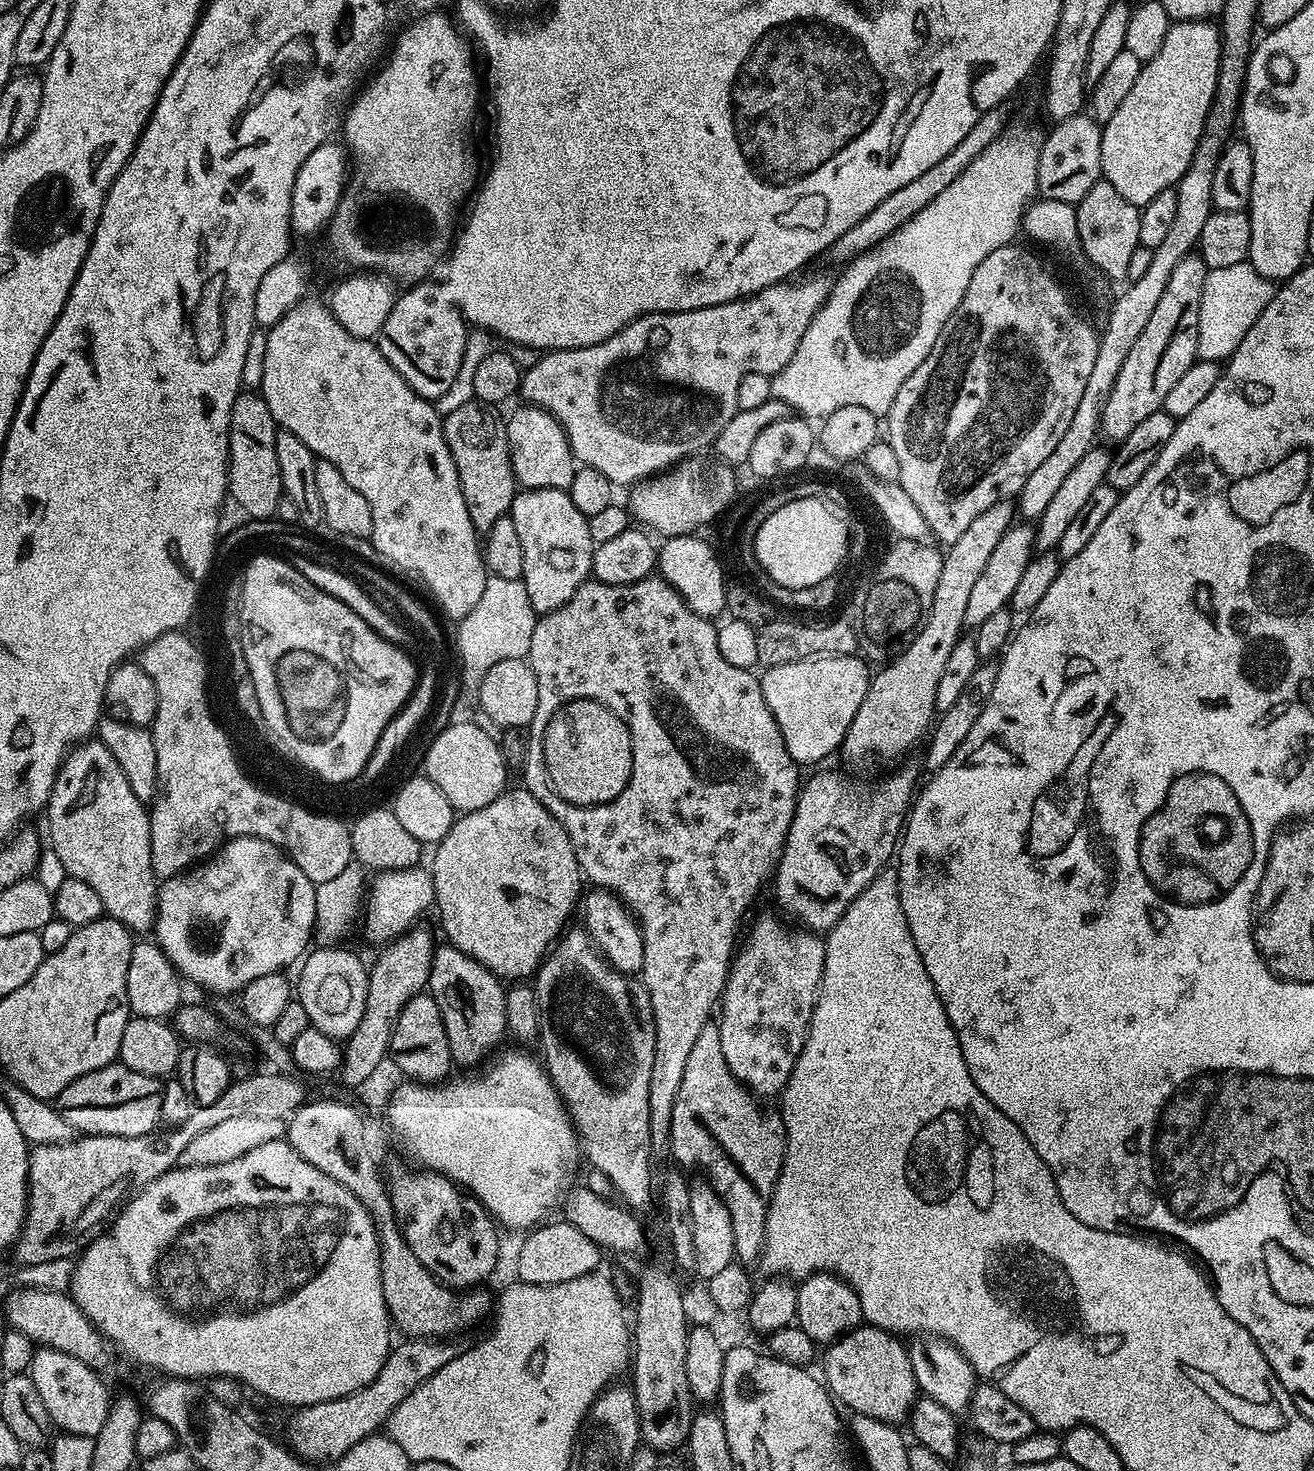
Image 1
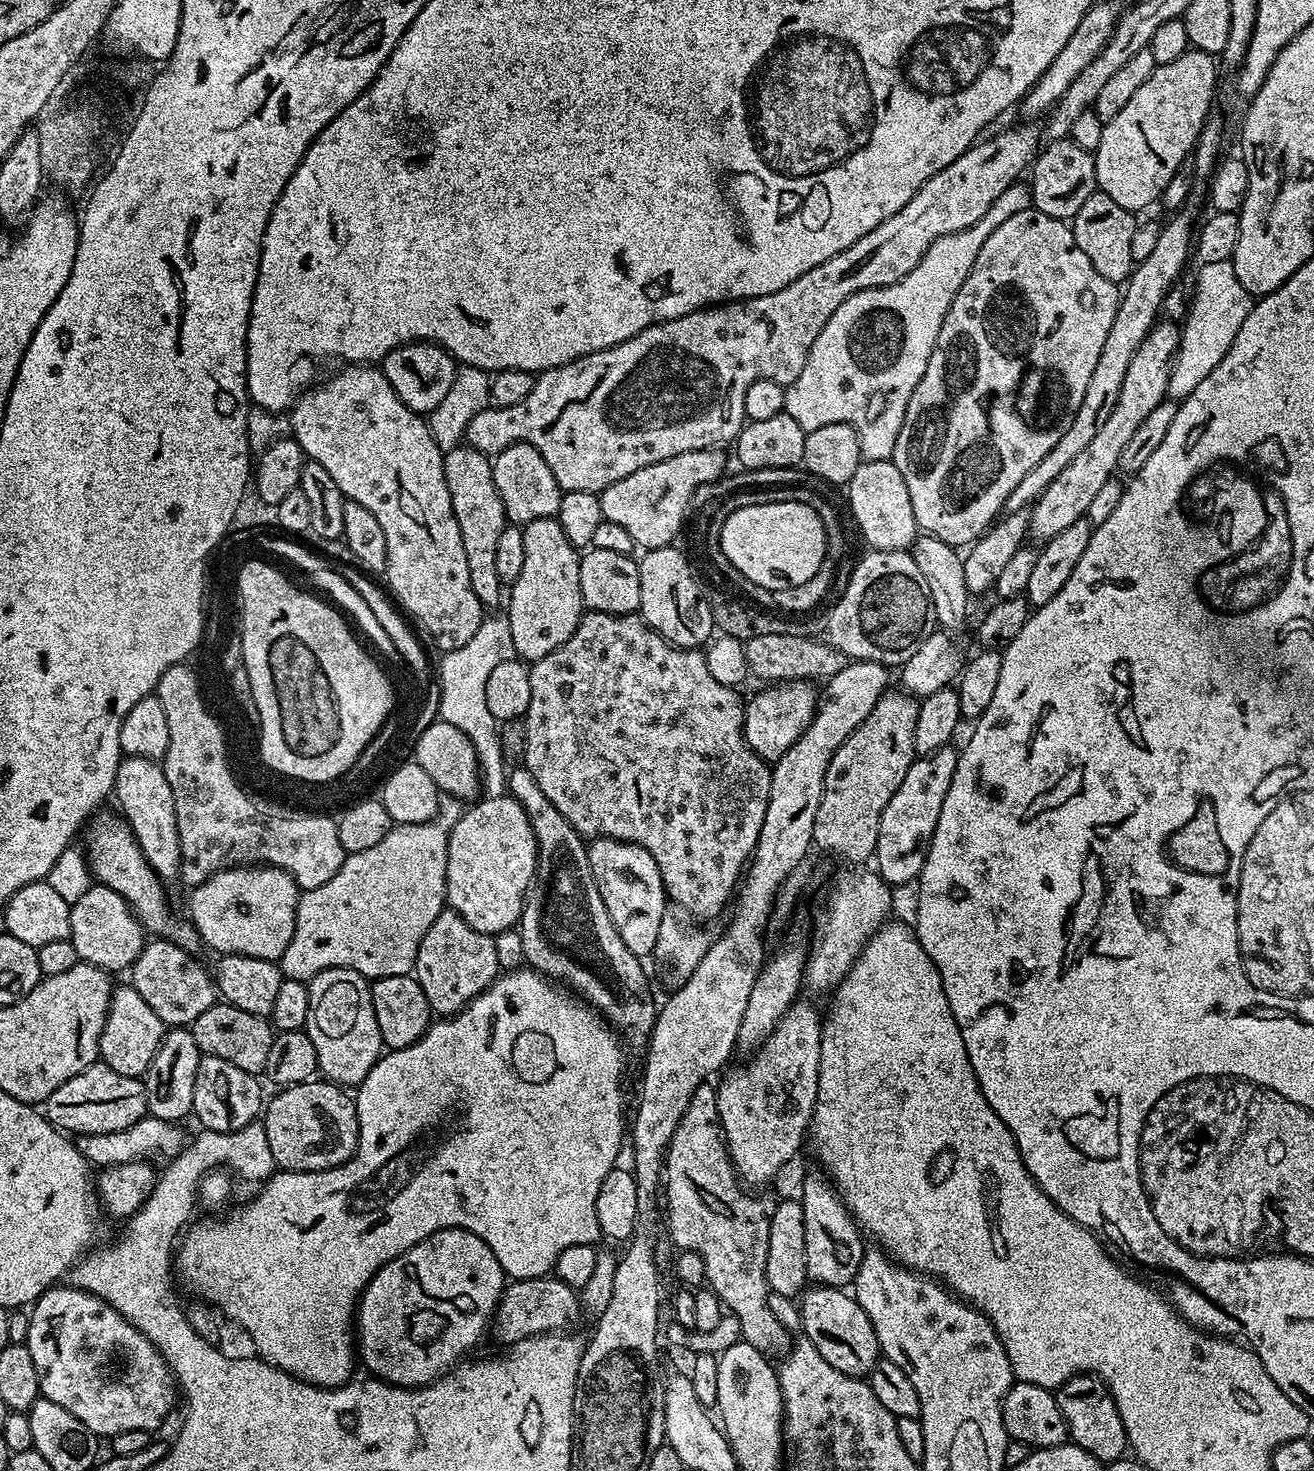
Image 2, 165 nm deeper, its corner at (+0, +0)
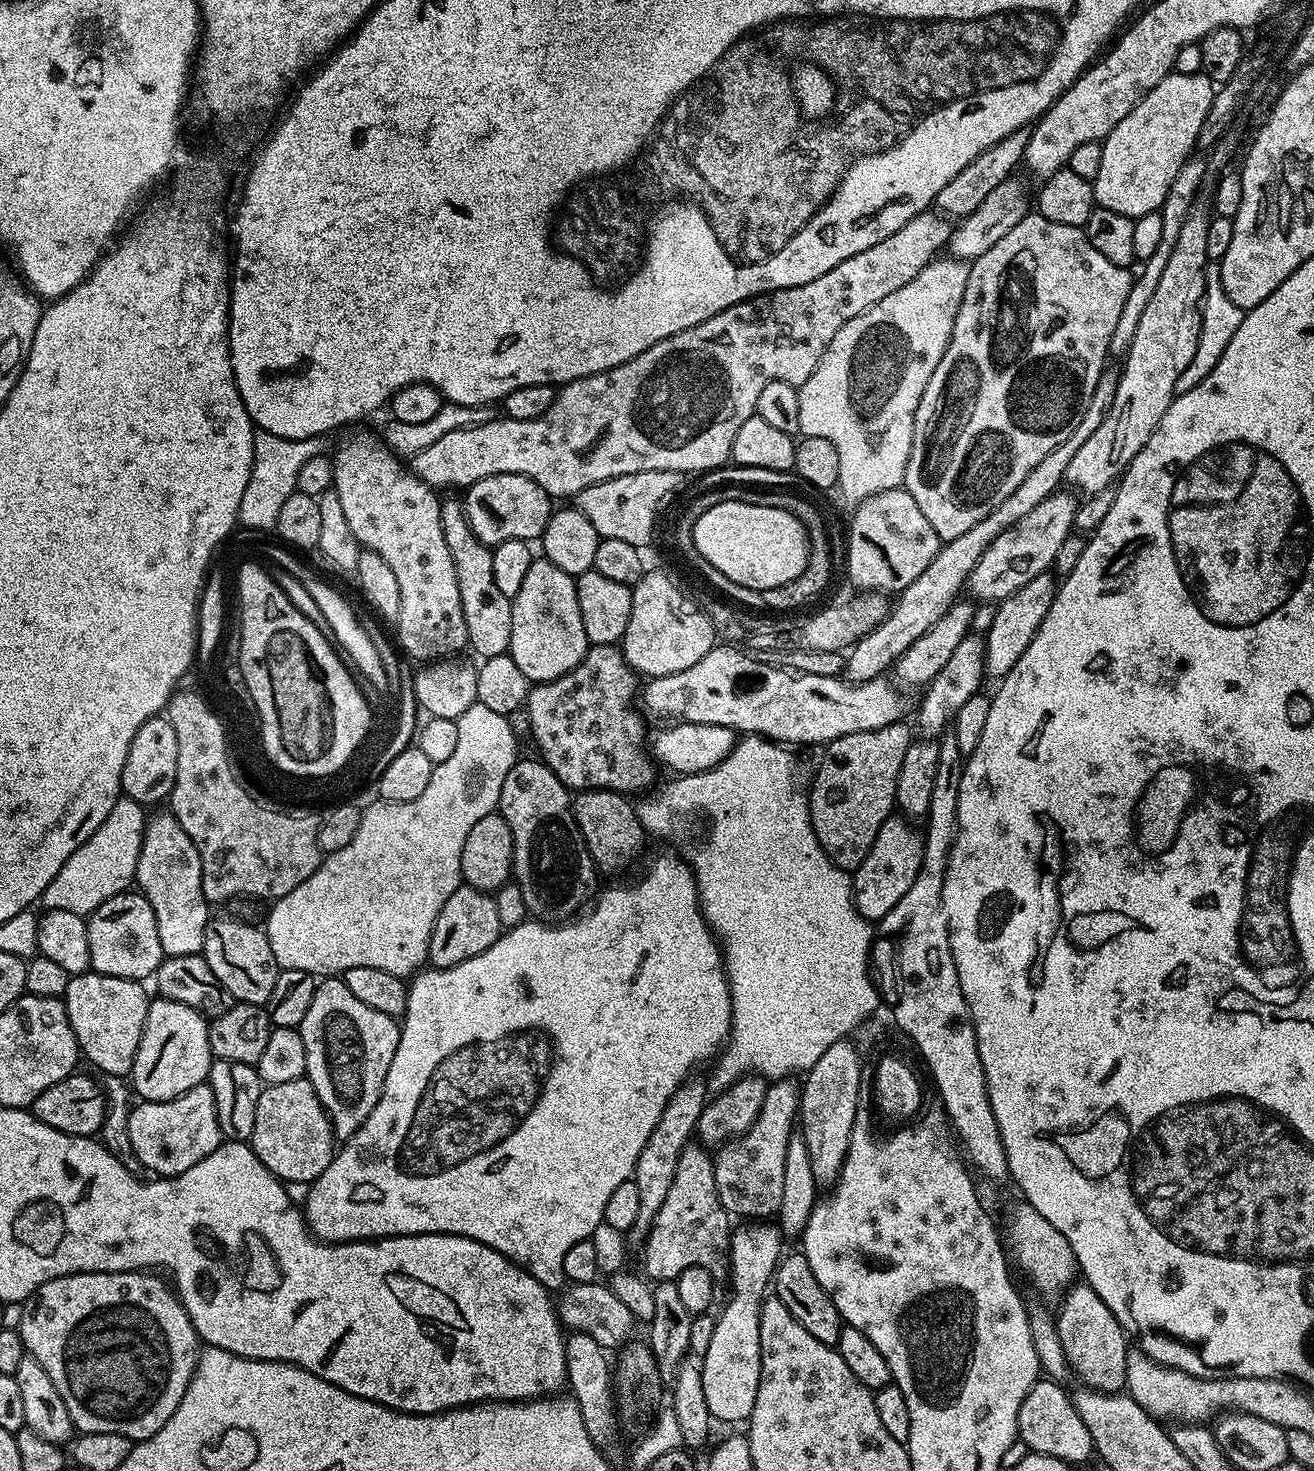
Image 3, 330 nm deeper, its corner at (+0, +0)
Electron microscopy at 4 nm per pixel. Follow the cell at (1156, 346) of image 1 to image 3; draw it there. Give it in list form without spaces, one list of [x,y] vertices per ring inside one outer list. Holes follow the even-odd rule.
[[[1057,490],[1046,502],[1041,502],[1035,510],[1030,510],[1022,522],[1014,522],[1010,530],[1002,530],[990,546],[986,546],[986,554],[978,558],[978,566],[968,576],[967,591],[973,592],[980,602],[999,602],[1005,600],[1014,590],[1022,590],[1030,578],[1038,578],[1038,574],[1052,568],[1054,558],[1062,542],[1073,535],[1076,522],[1078,500],[1071,491]]]

